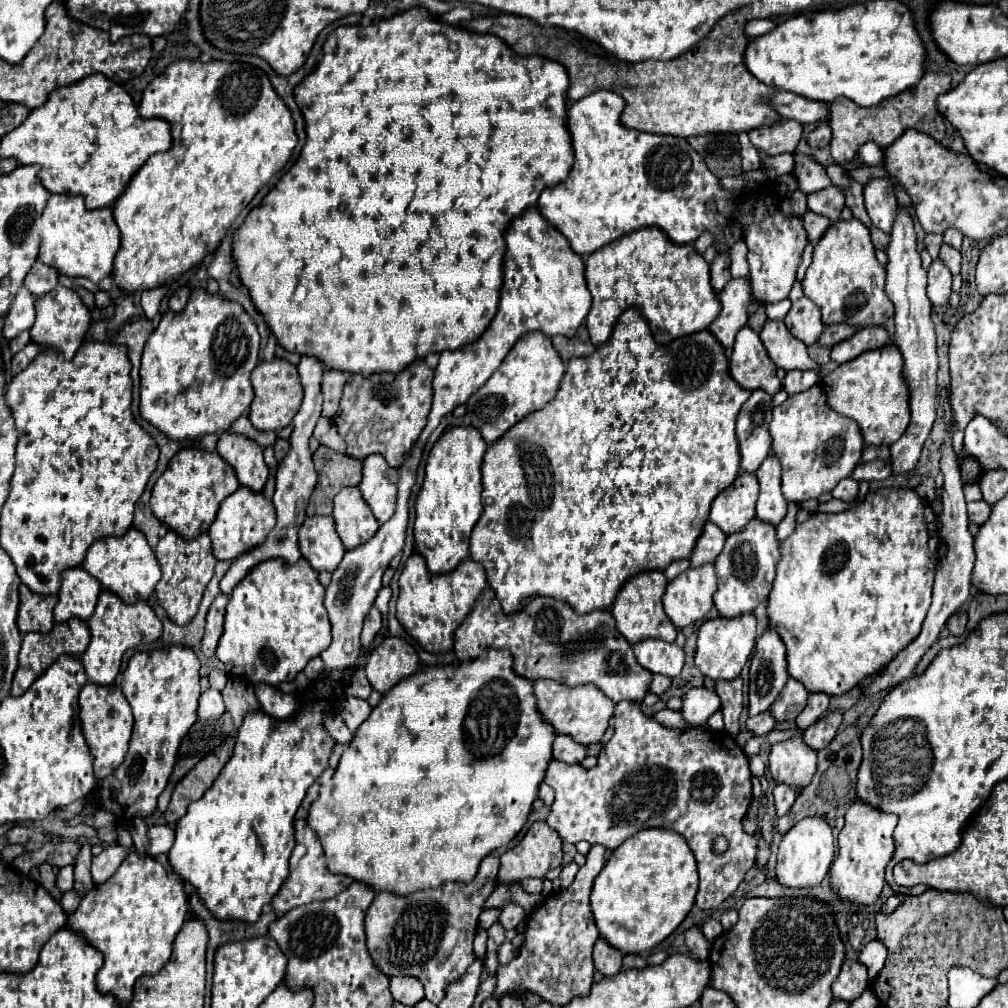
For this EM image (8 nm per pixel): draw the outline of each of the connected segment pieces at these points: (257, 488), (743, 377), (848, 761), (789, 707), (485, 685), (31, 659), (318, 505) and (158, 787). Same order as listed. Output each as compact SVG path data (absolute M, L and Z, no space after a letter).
M222 433L218 439L218 455L234 467L242 487L260 493L268 479L268 465L262 457L262 447L244 435Z
M748 325L736 335L734 351L730 357L730 375L748 391L762 389L770 395L780 391L780 379L776 377L774 361L766 355L758 333L754 333Z
M852 725L844 733L836 735L826 749L818 751L818 771L816 771L810 787L802 793L802 797L796 799L792 809L776 821L776 831L780 835L784 835L786 831L790 831L790 827L794 827L798 821L802 821L806 817L822 817L828 811L832 811L836 807L846 807L850 801L854 801L856 799L856 773L858 773L860 761L862 761L860 733L858 733L856 725Z
M788 679L788 683L782 689L782 693L772 703L770 713L776 719L776 723L792 721L804 709L806 699L808 699L808 693L806 693L804 685L802 683L794 683L794 679Z
M486 649L478 659L460 665L424 667L418 673L402 679L402 683L396 683L388 693L384 693L382 701L372 709L370 717L354 733L354 739L342 753L336 773L334 769L328 768L318 777L316 782L320 784L320 788L324 787L318 799L312 803L306 823L322 843L326 865L330 867L330 871L334 871L336 875L346 875L354 881L362 881L376 893L390 891L396 895L410 895L414 891L440 887L440 883L446 881L466 883L474 879L480 861L488 853L498 847L506 847L524 827L532 803L538 797L538 787L544 781L546 767L552 761L554 737L556 733L552 731L552 727L546 721L542 723L542 715L538 715L536 699L532 693L532 681L520 679L512 671L512 655L506 649Z
M68 619L64 623L56 623L52 627L50 633L42 635L42 633L26 633L22 637L22 649L20 649L20 659L18 659L18 669L14 675L14 683L12 683L12 695L18 697L24 691L28 691L28 687L62 655L72 655L72 657L82 657L86 647L90 643L90 629L84 621L80 619Z
M318 447L318 451L314 453L314 465L316 465L316 473L318 473L318 485L310 497L308 503L308 515L332 515L332 499L338 495L340 489L344 487L356 487L362 481L362 461L352 459L348 455L340 455L328 447Z
M168 647L150 653L134 653L122 673L122 693L134 713L134 731L130 749L120 767L92 789L92 797L104 811L116 813L116 821L148 817L166 789L170 771L178 761L182 735L196 723L200 697L200 661L188 647Z

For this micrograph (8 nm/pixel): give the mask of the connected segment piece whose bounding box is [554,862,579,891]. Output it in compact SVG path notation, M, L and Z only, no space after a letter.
M572 862L565 867L562 867L562 873L560 873L560 877L554 881L554 889L558 891L558 889L568 889L569 885L574 881L574 877L578 872L579 866L576 863Z

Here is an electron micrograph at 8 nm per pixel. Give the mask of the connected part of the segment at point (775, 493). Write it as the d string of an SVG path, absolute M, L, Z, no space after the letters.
M770 455L760 469L756 471L760 481L760 497L756 503L756 517L762 523L770 523L778 527L778 523L786 517L788 503L780 491L780 463L774 455Z

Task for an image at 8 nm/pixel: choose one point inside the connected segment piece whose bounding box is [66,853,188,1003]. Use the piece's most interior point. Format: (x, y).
(132, 919)

